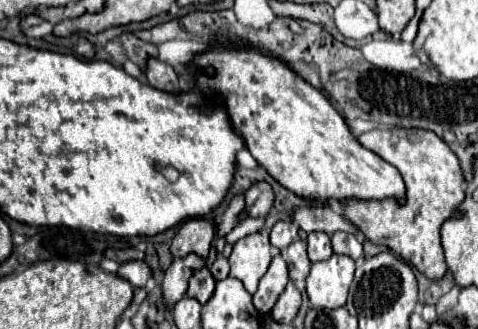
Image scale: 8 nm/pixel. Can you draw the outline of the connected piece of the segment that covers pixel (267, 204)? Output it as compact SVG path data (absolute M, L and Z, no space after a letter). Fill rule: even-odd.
M268 182L252 184L246 190L246 212L248 216L268 216L274 204L274 190Z

